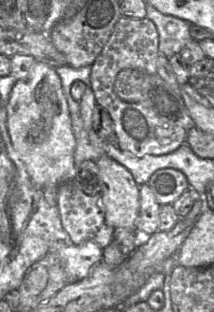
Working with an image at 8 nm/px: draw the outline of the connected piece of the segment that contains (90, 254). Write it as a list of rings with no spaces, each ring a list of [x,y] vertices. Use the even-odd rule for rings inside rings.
[[[86,241],[79,245],[59,243],[50,251],[57,253],[62,260],[68,283],[86,278],[102,261],[103,255],[103,249],[94,241]]]

